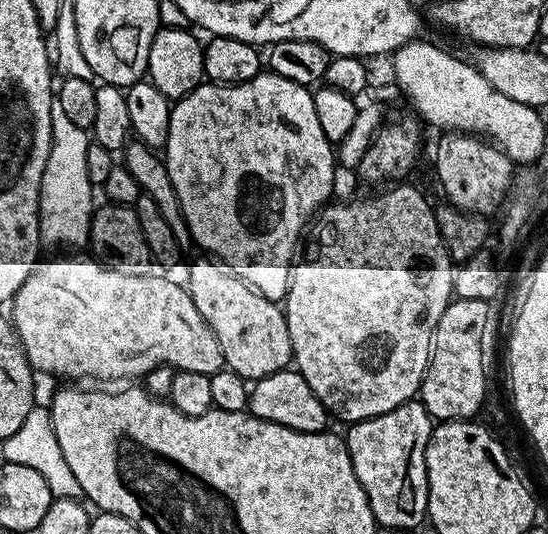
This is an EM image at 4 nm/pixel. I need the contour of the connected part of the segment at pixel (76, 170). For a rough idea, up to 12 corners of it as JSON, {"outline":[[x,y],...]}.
{"outline":[[52,103],[38,203],[43,245],[87,243],[87,129]]}

